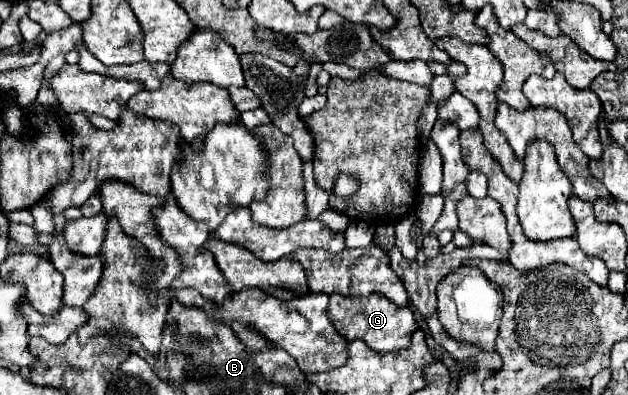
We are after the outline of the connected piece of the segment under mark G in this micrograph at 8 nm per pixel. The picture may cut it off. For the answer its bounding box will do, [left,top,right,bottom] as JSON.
[329,294,419,354]

